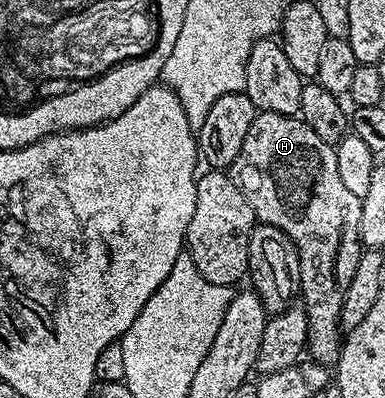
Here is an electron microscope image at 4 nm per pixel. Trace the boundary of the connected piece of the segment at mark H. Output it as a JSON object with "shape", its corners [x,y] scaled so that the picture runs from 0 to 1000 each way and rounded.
{"shape":[[[678,279],[668,286],[660,314],[649,314],[649,334],[639,334],[639,364],[629,364],[629,384],[618,384],[608,412],[608,447],[618,475],[629,475],[629,495],[639,495],[639,505],[649,505],[649,525],[660,525],[668,553],[732,575],[732,585],[743,585],[743,595],[753,595],[753,606],[769,621],[774,666],[779,668],[774,741],[782,754],[790,749],[784,769],[800,799],[800,867],[795,882],[803,894],[810,889],[810,902],[821,912],[870,915],[873,905],[883,899],[883,874],[888,869],[888,824],[883,819],[888,756],[894,754],[899,726],[919,696],[919,676],[930,676],[930,656],[940,638],[940,613],[935,608],[935,558],[940,555],[938,500],[919,495],[919,485],[909,485],[909,475],[899,475],[888,442],[878,435],[878,394],[873,392],[870,367],[836,354],[836,344],[826,344],[826,334],[816,334],[816,324],[805,324],[805,314],[795,314],[787,299],[769,289],[735,289],[732,284]]]}

